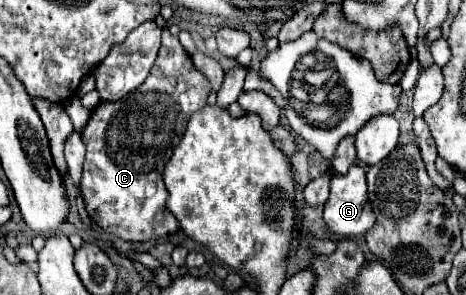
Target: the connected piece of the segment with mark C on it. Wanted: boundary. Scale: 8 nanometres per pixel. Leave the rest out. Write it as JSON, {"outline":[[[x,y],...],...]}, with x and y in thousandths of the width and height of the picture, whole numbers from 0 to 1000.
{"outline":[[[354,95],[341,190],[315,271],[255,346],[212,353],[178,441],[187,529],[174,644],[187,725],[225,786],[273,820],[307,820],[384,786],[384,753],[358,719],[350,563],[384,488],[418,373],[444,353],[453,285],[427,244],[380,122]]]}

